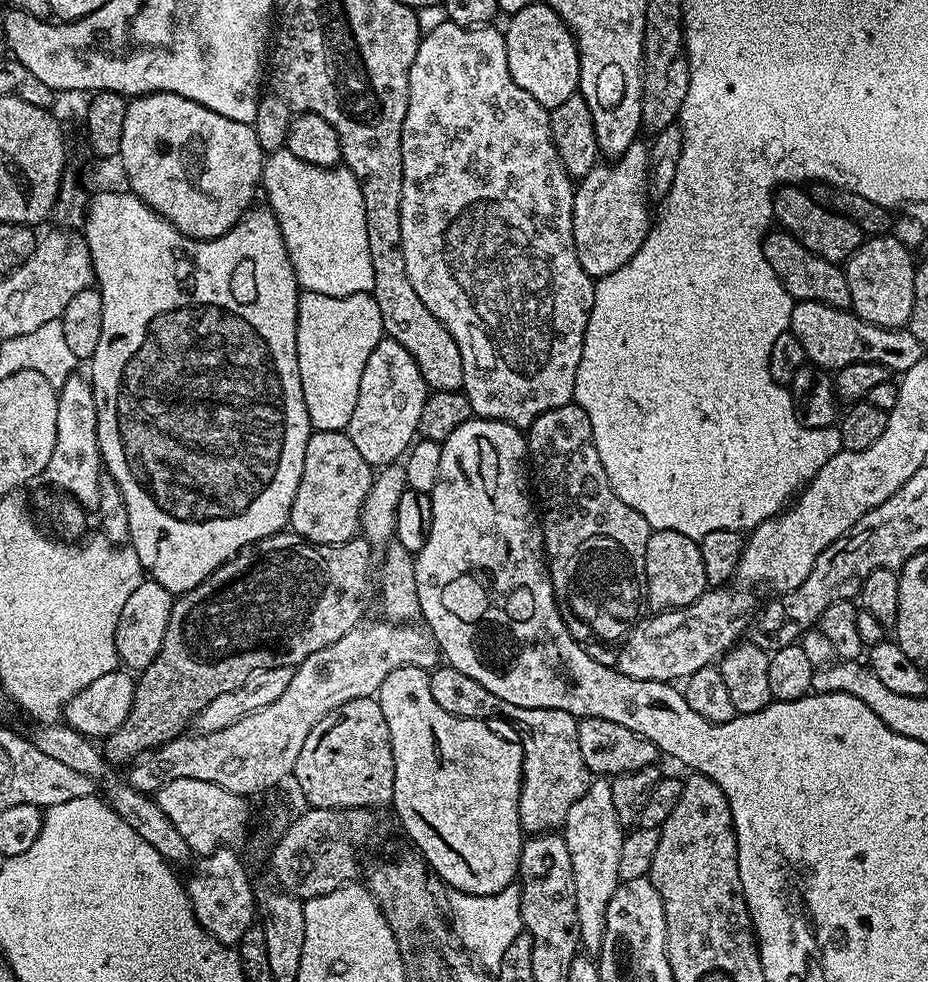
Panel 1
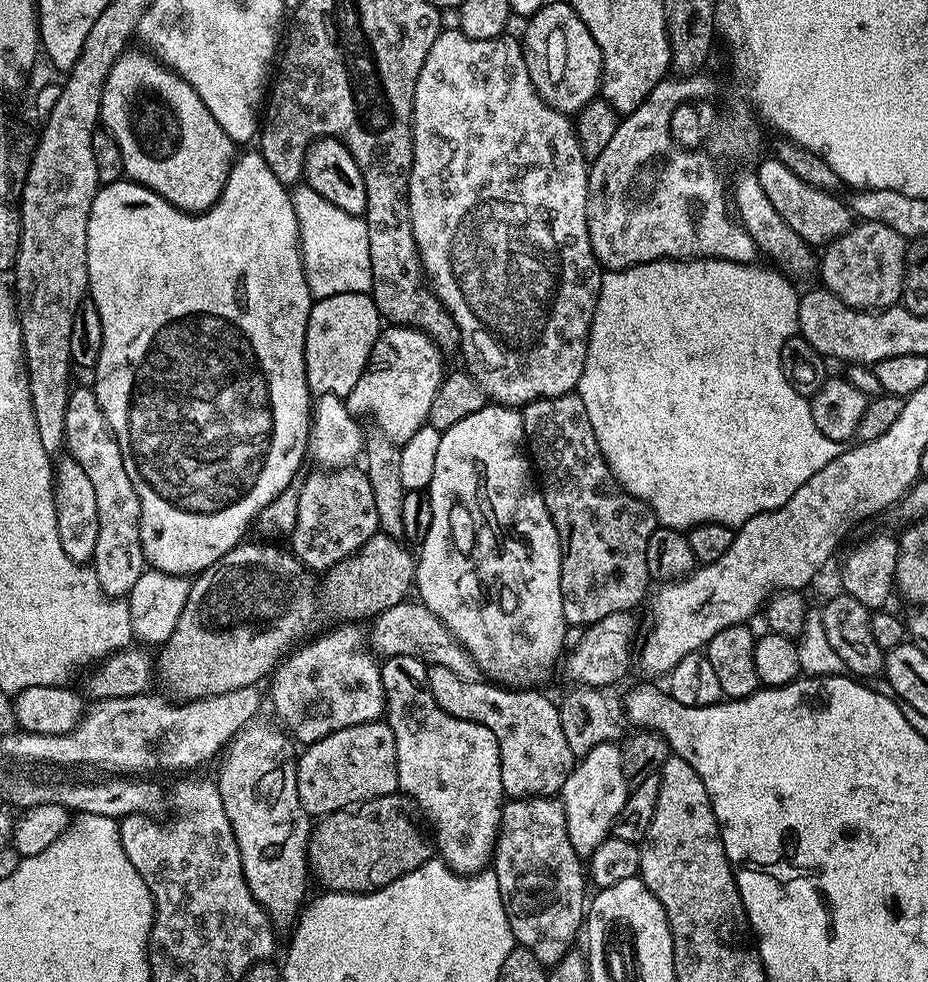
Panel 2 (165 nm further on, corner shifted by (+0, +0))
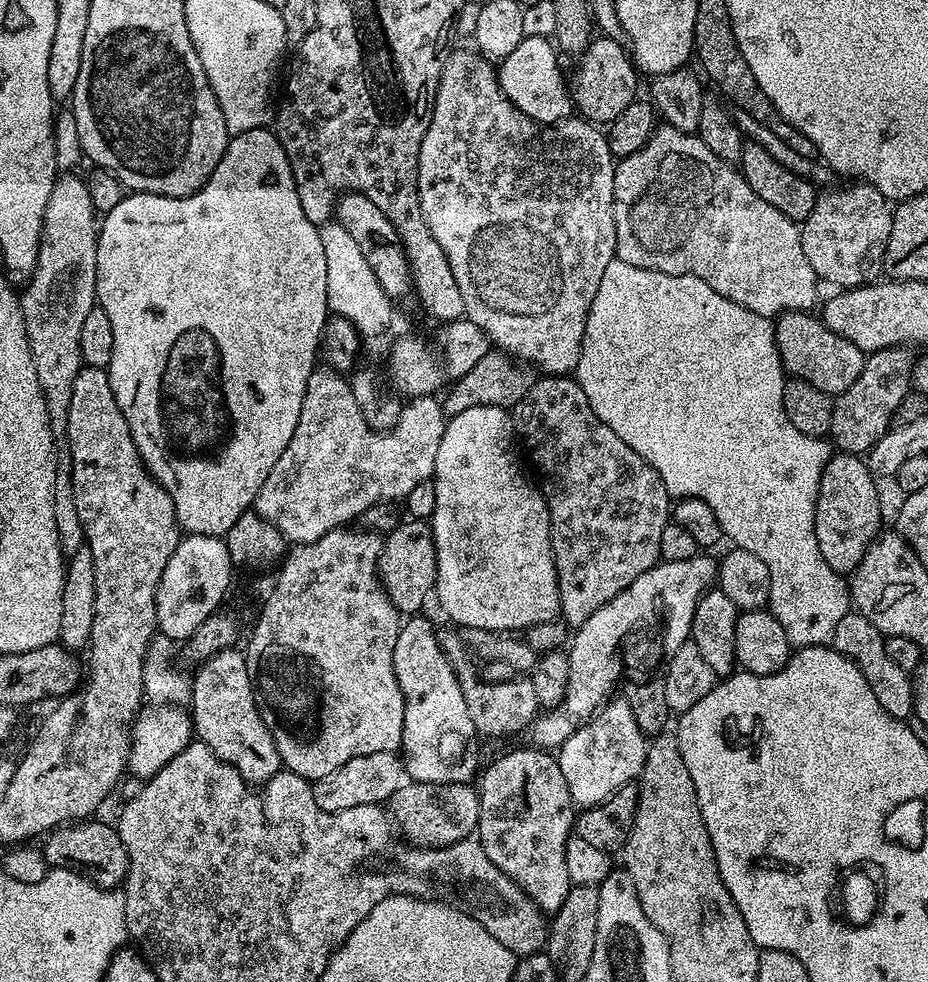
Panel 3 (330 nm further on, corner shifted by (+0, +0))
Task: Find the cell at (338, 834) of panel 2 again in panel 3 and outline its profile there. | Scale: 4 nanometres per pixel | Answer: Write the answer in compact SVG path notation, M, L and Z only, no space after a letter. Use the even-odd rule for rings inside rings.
M405 782L386 801L386 808L399 831L408 835L406 840L409 845L418 848L445 848L469 839L480 823L479 791L475 787L464 786L459 789L460 796L456 796L456 792L455 787L445 787L442 784Z

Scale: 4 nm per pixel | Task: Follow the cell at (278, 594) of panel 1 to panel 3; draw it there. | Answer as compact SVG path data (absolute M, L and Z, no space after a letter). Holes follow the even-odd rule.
M405 519L394 531L383 537L384 545L376 571L392 605L401 614L416 614L433 595L436 583L436 547L432 541L432 526L427 520Z

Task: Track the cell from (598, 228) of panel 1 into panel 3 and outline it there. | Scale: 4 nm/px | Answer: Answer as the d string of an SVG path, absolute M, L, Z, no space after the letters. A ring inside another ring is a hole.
M667 126L657 127L651 138L648 139L648 145L641 152L623 157L617 163L614 186L616 187L616 203L614 205L616 259L635 268L645 268L671 276L693 276L704 280L728 300L734 300L769 318L779 317L785 312L806 312L815 309L818 278L814 274L814 266L810 266L810 261L806 258L806 250L802 250L801 225L797 221L786 218L786 214L782 214L782 210L774 210L774 206L770 206L770 202L766 202L766 198L754 194L754 190L750 190L750 186L744 181L743 171L737 170L722 158L718 158L714 154L714 150L710 150L710 146L706 146L706 142L700 140L699 135L680 132L676 128Z

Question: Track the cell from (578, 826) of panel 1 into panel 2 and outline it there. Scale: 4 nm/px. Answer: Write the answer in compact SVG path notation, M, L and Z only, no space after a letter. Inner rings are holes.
M609 742L594 746L573 763L572 772L558 796L564 802L570 842L580 857L591 856L594 849L608 839L614 818L618 818L618 810L622 810L629 791L630 781L623 772L623 754L619 743Z

